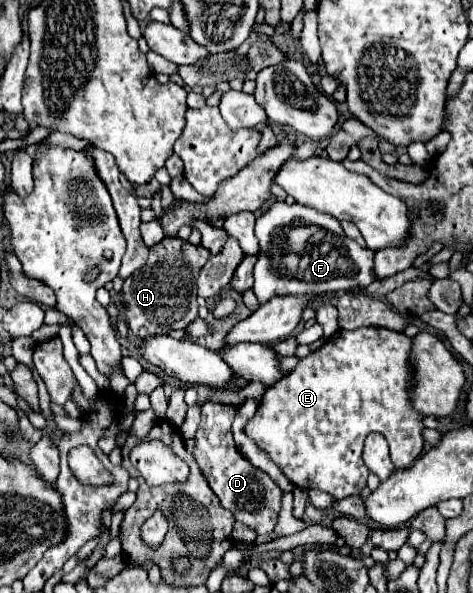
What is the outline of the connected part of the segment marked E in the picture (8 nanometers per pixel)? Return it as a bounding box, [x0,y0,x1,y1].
[247,327,425,499]

